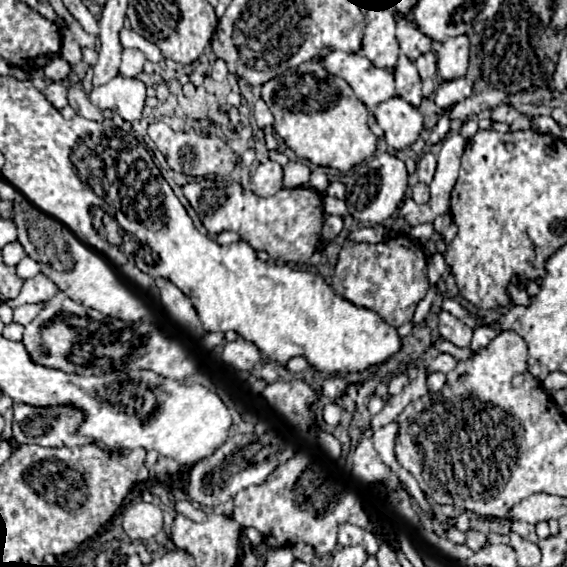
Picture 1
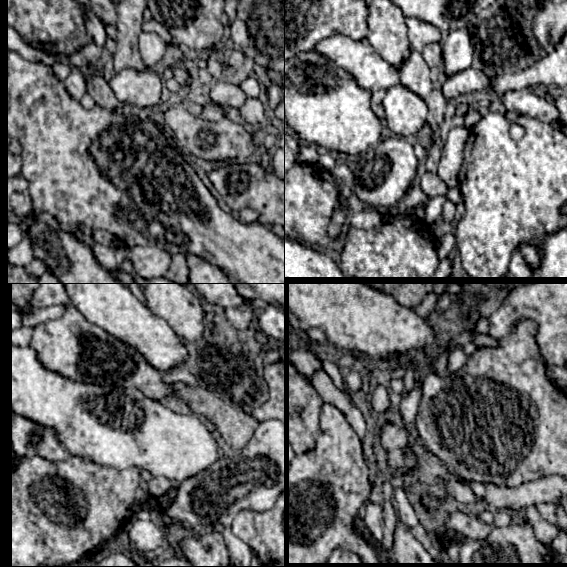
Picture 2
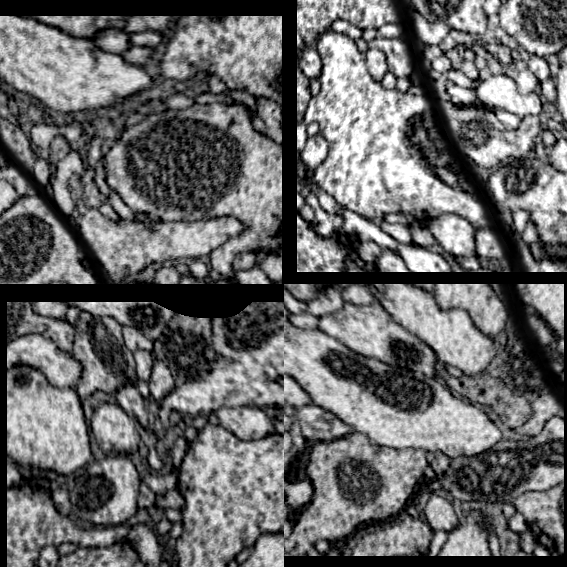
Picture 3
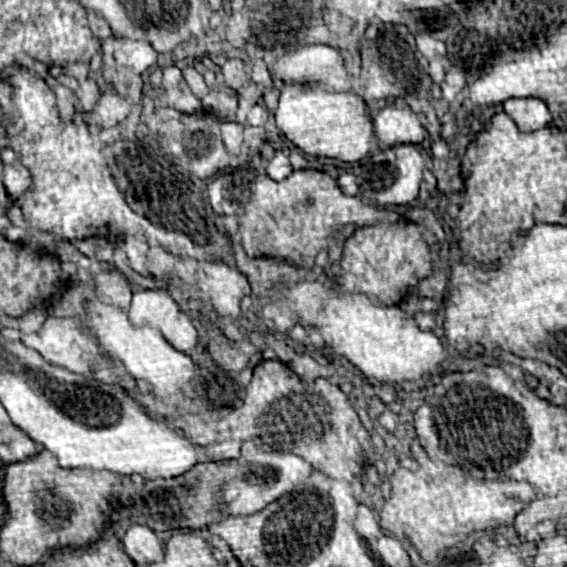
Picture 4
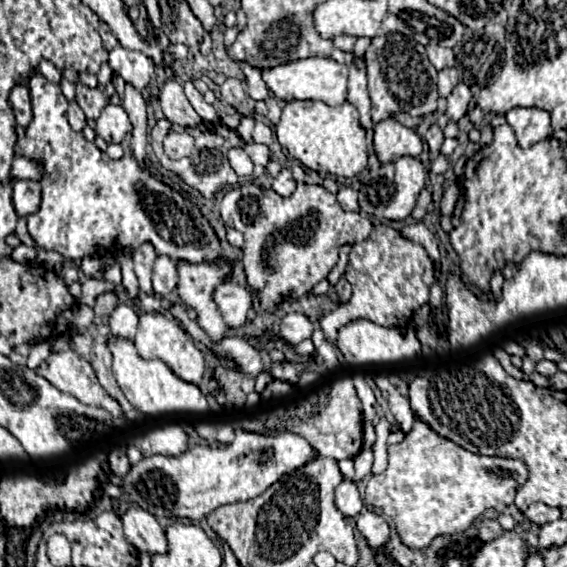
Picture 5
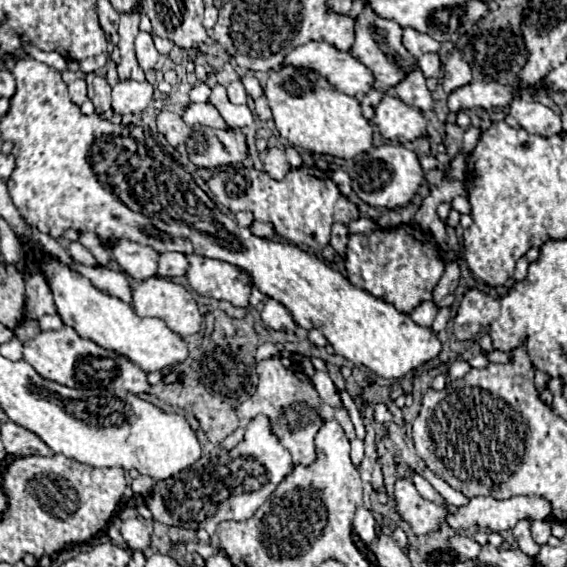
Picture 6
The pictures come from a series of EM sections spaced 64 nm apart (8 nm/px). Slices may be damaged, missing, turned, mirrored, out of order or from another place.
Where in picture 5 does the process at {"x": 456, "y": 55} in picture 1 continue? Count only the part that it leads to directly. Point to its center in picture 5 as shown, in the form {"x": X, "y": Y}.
{"x": 458, "y": 101}

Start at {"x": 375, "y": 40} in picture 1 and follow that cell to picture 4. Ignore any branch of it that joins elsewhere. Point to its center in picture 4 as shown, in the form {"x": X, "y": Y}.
{"x": 391, "y": 65}

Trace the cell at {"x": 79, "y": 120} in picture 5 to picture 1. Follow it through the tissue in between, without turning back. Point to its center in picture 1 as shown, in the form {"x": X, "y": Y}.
{"x": 56, "y": 93}

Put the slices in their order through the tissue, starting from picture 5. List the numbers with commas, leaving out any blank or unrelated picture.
5, 4, 3, 6, 2, 1

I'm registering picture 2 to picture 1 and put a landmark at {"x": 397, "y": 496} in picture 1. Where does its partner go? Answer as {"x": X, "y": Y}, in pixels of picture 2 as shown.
{"x": 420, "y": 467}

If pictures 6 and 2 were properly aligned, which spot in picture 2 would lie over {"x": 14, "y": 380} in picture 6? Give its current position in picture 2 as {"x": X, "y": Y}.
{"x": 22, "y": 366}

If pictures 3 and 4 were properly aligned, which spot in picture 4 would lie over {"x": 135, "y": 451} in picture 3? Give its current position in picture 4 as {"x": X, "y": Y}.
{"x": 420, "y": 141}

